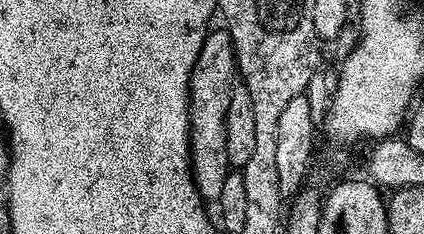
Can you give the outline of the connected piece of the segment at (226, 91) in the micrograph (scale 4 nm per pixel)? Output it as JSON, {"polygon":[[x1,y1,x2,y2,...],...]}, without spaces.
{"polygon":[[211,30,200,49,200,57,190,78,190,161,188,171,194,174,193,190,203,200,217,201,224,177,232,174,228,148,224,138,224,117,228,117,228,101,232,97,238,74,238,57,229,31]]}

